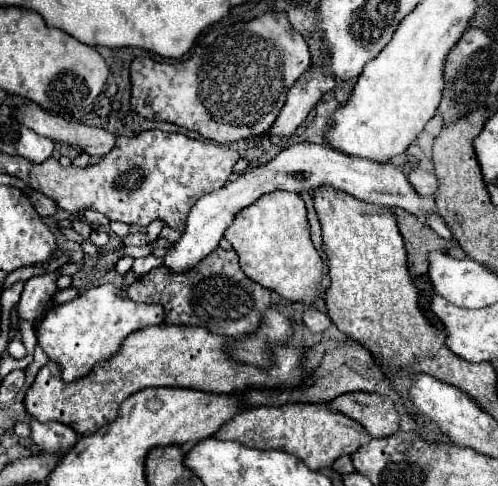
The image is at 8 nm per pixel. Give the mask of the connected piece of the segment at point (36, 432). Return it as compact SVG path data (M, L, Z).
M31 422L31 438L45 454L67 454L71 446L77 442L77 434L73 428L61 424L61 422Z

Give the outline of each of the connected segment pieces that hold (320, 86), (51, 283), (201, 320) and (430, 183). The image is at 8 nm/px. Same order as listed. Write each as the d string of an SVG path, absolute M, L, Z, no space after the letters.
M311 66L309 72L289 90L281 114L265 136L289 138L297 130L297 126L307 118L309 110L321 100L321 96L331 92L335 86L337 82L323 74L323 66Z
M43 274L43 276L33 276L31 280L25 282L21 300L17 304L21 318L29 322L37 322L43 308L47 306L47 302L57 290L57 278L59 274Z
M221 248L181 274L169 274L165 266L153 268L127 288L127 296L135 302L161 304L165 308L165 324L203 326L229 338L251 334L259 326L263 310L271 306L271 292L243 274L235 250Z
M413 170L409 176L409 184L417 190L417 194L423 196L433 196L437 190L437 178L433 172L425 172L425 170Z

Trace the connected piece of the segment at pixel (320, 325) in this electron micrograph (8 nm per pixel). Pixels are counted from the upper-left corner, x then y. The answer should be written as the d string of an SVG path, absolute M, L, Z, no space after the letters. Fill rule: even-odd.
M309 308L303 312L303 322L305 326L311 330L311 332L325 332L329 326L331 326L331 318L317 310L317 308Z

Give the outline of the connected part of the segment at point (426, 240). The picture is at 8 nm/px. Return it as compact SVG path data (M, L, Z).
M395 208L393 210L397 218L399 232L403 236L405 248L407 248L407 262L409 262L409 274L411 276L421 276L427 272L427 254L433 250L451 254L453 258L465 258L467 254L455 240L445 240L437 236L421 218L409 214L407 210Z

